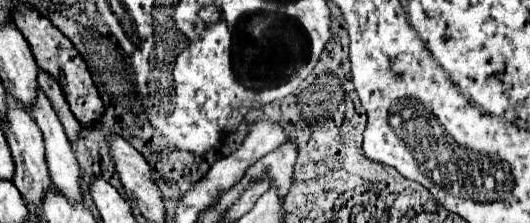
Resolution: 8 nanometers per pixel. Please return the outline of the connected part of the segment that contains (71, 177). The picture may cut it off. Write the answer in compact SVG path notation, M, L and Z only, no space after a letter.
M43 91L37 93L37 103L31 111L35 123L39 125L43 139L45 139L45 151L47 151L47 167L53 183L59 187L63 195L69 197L69 201L83 203L81 193L81 169L75 159L75 153L71 149L69 139L65 137L63 125L59 123L49 99L43 95Z

